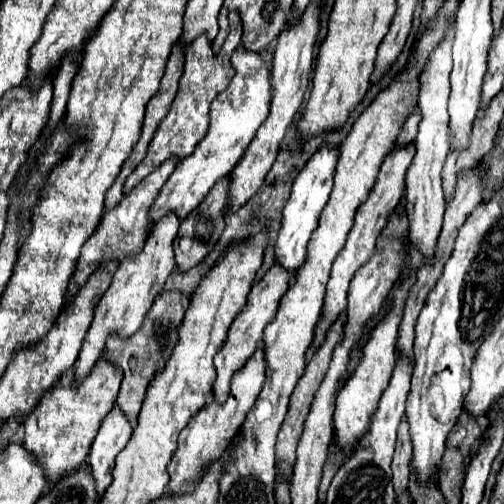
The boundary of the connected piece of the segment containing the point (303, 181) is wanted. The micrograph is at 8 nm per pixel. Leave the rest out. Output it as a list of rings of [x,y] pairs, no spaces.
[[[328,144],[320,146],[318,152],[314,152],[314,156],[306,162],[306,166],[298,172],[298,176],[292,184],[292,194],[284,206],[282,230],[280,230],[278,242],[276,242],[276,262],[280,262],[284,268],[296,270],[304,264],[306,244],[318,226],[318,216],[320,216],[322,208],[326,206],[330,190],[332,190],[332,178],[334,178],[338,156],[340,156],[338,146],[328,146]]]

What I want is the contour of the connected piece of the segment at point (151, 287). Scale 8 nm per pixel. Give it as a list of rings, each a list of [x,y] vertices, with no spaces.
[[[168,212],[166,216],[162,216],[154,230],[150,232],[148,236],[148,242],[144,244],[144,248],[134,254],[134,256],[128,256],[120,262],[114,278],[112,278],[112,284],[110,288],[104,292],[104,296],[100,298],[100,302],[96,304],[96,310],[94,310],[94,318],[92,318],[92,324],[86,332],[86,338],[82,342],[82,350],[78,354],[78,360],[74,364],[74,370],[76,370],[76,382],[80,382],[84,376],[88,376],[88,372],[92,370],[94,362],[100,358],[102,350],[104,350],[104,342],[108,338],[108,334],[112,330],[116,330],[118,334],[134,334],[140,326],[142,326],[142,320],[146,316],[146,312],[150,310],[154,298],[160,294],[166,278],[170,276],[170,272],[176,270],[176,258],[174,258],[174,238],[178,234],[178,228],[180,228],[180,218],[176,218],[176,214]]]

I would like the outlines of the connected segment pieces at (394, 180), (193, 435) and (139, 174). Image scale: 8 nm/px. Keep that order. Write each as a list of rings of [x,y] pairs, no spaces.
[[[404,144],[404,146],[396,146],[386,156],[386,160],[382,162],[378,180],[374,184],[374,188],[370,190],[370,196],[358,206],[356,222],[354,222],[352,230],[348,232],[348,238],[346,238],[344,248],[340,250],[340,254],[334,260],[330,282],[328,282],[328,290],[326,290],[326,298],[324,298],[324,318],[322,318],[322,322],[318,324],[316,330],[324,330],[324,334],[326,334],[326,330],[330,328],[330,324],[344,310],[344,306],[346,306],[346,292],[348,292],[348,284],[352,280],[352,274],[360,266],[364,266],[364,262],[368,262],[368,258],[376,252],[376,240],[380,238],[380,232],[386,228],[388,216],[392,214],[392,210],[400,202],[400,198],[404,196],[404,190],[406,190],[406,172],[408,172],[408,168],[410,168],[410,164],[414,160],[414,154],[416,154],[416,146],[414,144]]]
[[[258,348],[248,360],[246,364],[240,368],[240,372],[234,374],[232,378],[232,390],[226,402],[212,402],[206,404],[204,408],[200,408],[192,420],[188,422],[188,426],[182,430],[180,438],[178,438],[178,450],[172,456],[172,462],[168,466],[170,470],[170,484],[168,484],[168,492],[188,492],[192,488],[192,484],[200,478],[200,472],[206,464],[214,462],[216,458],[220,458],[220,454],[224,452],[228,440],[232,440],[232,436],[236,436],[236,432],[240,430],[240,424],[244,422],[244,416],[248,414],[248,410],[252,410],[256,396],[260,394],[262,386],[264,386],[264,378],[266,378],[266,356],[264,356],[264,348]]]
[[[230,12],[230,34],[226,38],[226,42],[222,44],[220,52],[216,54],[212,50],[212,42],[208,42],[206,34],[198,36],[188,48],[186,48],[186,64],[184,64],[184,74],[180,78],[180,86],[178,86],[178,94],[164,118],[164,122],[160,122],[160,126],[156,128],[156,134],[152,138],[152,142],[148,144],[148,154],[146,158],[136,166],[136,170],[126,178],[124,184],[124,194],[128,194],[144,176],[148,176],[156,166],[160,166],[160,162],[164,162],[170,156],[178,156],[180,160],[186,158],[188,154],[192,154],[192,150],[196,148],[196,144],[206,136],[208,126],[210,126],[210,104],[212,100],[228,86],[230,78],[234,76],[234,68],[230,62],[232,52],[240,46],[242,42],[242,22],[240,22],[240,14],[238,12]]]

